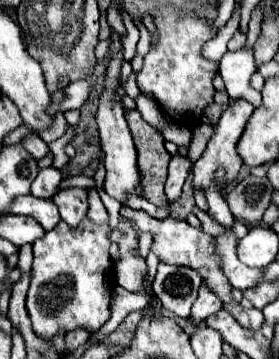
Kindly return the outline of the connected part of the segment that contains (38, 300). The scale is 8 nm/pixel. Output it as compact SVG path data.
M84 217L78 227L70 227L68 223L60 221L52 231L32 245L34 265L26 307L34 333L42 335L42 339L54 337L60 329L74 331L76 327L86 327L88 331L96 331L110 319L108 303L114 289L114 277L110 277L112 241L108 233L108 223L98 225Z

